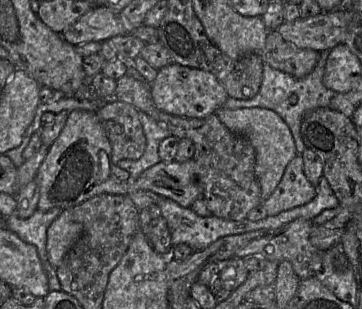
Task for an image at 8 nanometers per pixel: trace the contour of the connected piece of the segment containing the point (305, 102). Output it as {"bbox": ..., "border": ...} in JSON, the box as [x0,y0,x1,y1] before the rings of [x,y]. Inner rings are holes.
{"bbox":[223,51,339,154],"border":[[[329,51],[320,52],[314,70],[303,78],[295,78],[287,73],[272,68],[268,63],[264,62],[262,83],[258,93],[254,97],[247,99],[228,97],[223,107],[229,109],[259,107],[273,110],[290,128],[297,153],[302,154],[306,149],[306,145],[300,132],[303,115],[305,112],[310,110],[329,107],[330,101],[334,97],[335,93],[339,93],[328,89],[323,83],[323,75],[328,54]]]}

